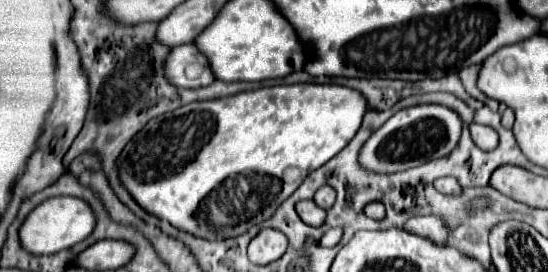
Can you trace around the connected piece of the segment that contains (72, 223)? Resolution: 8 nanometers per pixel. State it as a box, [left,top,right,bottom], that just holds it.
[20,197,96,255]

